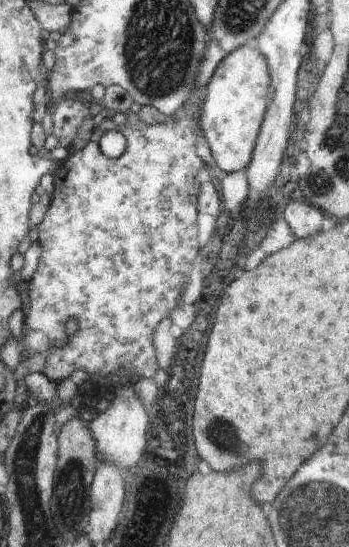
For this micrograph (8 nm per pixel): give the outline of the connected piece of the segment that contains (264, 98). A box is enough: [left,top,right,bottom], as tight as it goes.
[201,46,271,173]

